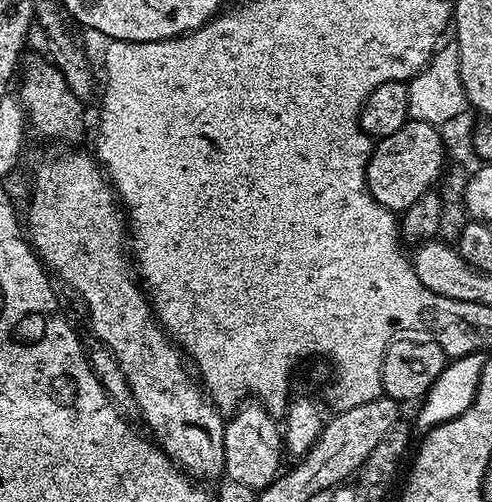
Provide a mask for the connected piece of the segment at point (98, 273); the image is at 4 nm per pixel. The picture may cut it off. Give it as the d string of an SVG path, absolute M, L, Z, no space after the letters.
M61 149L61 152L59 152L58 155L47 156L46 159L43 160L42 163L39 164L38 167L34 169L33 192L31 192L29 195L29 227L27 223L27 238L33 250L37 252L37 258L41 260L42 264L44 264L44 266L48 268L48 270L52 272L52 274L56 276L56 278L58 275L58 277L61 278L62 281L65 282L66 285L69 286L70 289L73 290L74 293L77 294L79 298L81 298L81 303L83 306L85 306L86 313L89 314L89 327L91 330L93 330L93 333L97 338L102 339L102 341L105 342L102 343L104 350L107 350L111 354L113 354L113 359L115 360L115 362L117 362L117 367L119 369L123 369L123 377L127 377L127 385L129 386L129 388L131 389L131 393L133 394L132 402L134 404L137 403L138 409L141 410L141 415L143 418L145 418L146 425L149 426L150 432L148 431L148 434L151 436L153 442L156 443L157 446L160 447L162 451L164 451L165 455L167 456L167 458L170 459L171 462L176 463L177 466L180 467L181 470L184 471L186 475L192 477L194 480L205 481L201 479L217 479L219 477L222 478L222 476L225 475L225 462L223 461L223 433L225 432L225 419L223 418L222 412L218 410L218 408L214 407L213 402L209 399L208 395L205 394L200 382L198 382L198 380L195 378L194 372L191 370L190 364L187 362L186 356L183 354L181 348L178 347L177 344L174 343L173 340L170 339L168 335L166 335L165 328L162 327L160 323L158 323L157 316L153 314L152 306L140 282L138 282L138 280L135 278L134 272L131 270L131 259L130 256L127 254L127 220L125 218L125 213L113 188L109 186L109 180L105 178L105 172L101 170L100 163L97 162L96 158L94 158L94 156L90 154L90 152L88 155L88 153L85 151L73 151L73 150L77 149Z

